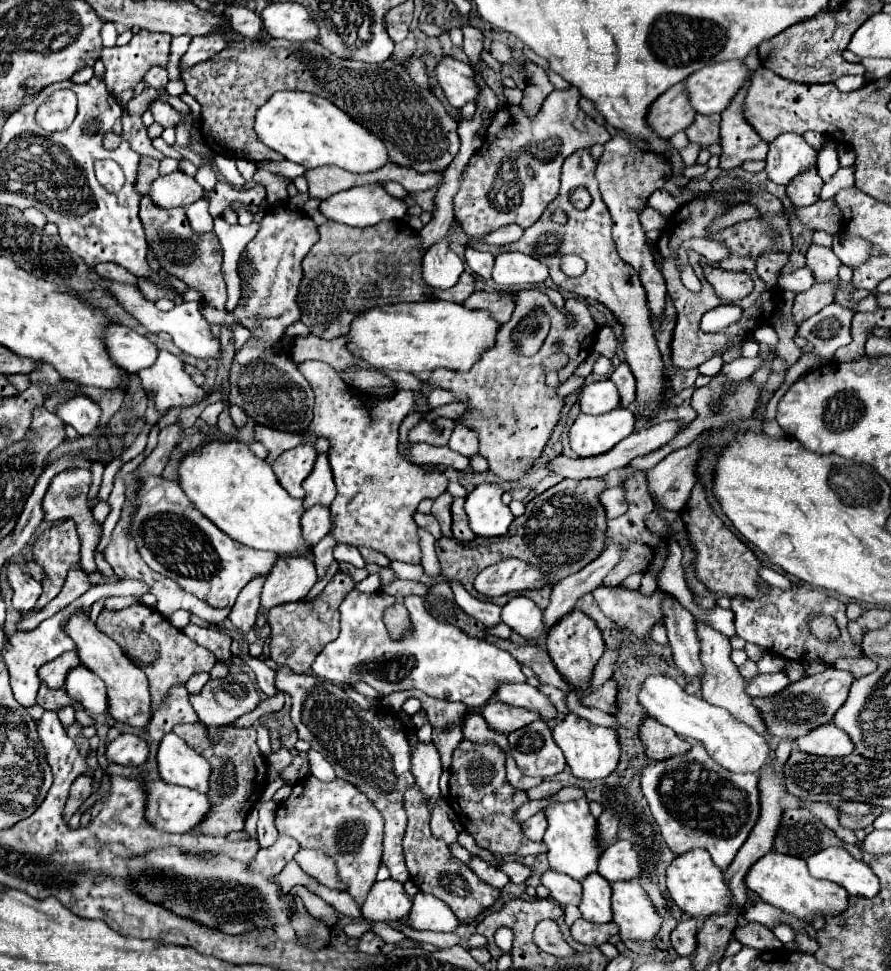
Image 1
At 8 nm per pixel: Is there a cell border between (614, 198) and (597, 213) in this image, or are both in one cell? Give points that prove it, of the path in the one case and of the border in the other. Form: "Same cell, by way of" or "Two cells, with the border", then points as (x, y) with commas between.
Two cells, with the border (598, 161), (595, 177), (597, 178), (598, 188), (603, 201), (607, 205), (613, 220), (612, 238), (615, 242), (615, 247), (624, 261)

